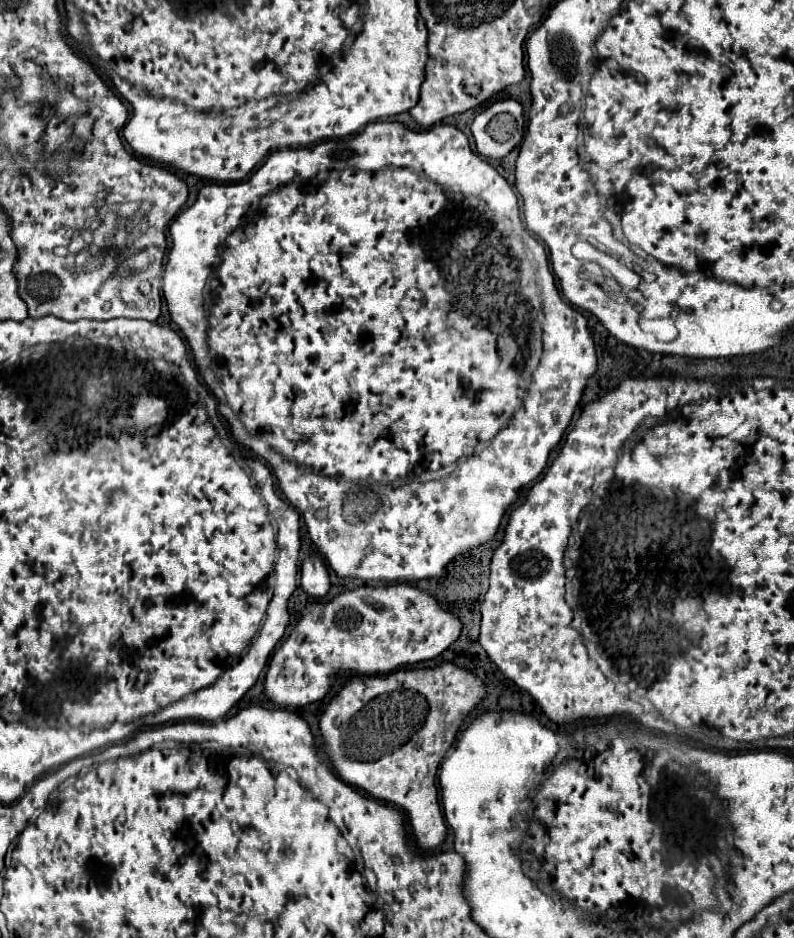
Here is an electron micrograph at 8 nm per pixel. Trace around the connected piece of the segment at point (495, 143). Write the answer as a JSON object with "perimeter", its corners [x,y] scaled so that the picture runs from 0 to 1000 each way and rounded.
{"perimeter":[[[649,106],[618,110],[593,131],[601,163],[618,170],[636,167],[659,150],[659,133],[659,114]]]}

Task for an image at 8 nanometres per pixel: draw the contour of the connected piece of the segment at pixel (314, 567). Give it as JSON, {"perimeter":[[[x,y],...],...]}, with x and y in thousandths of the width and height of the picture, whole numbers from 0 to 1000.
{"perimeter":[[[387,592],[379,600],[379,626],[397,639],[407,639],[414,630],[414,609],[404,592]]]}

